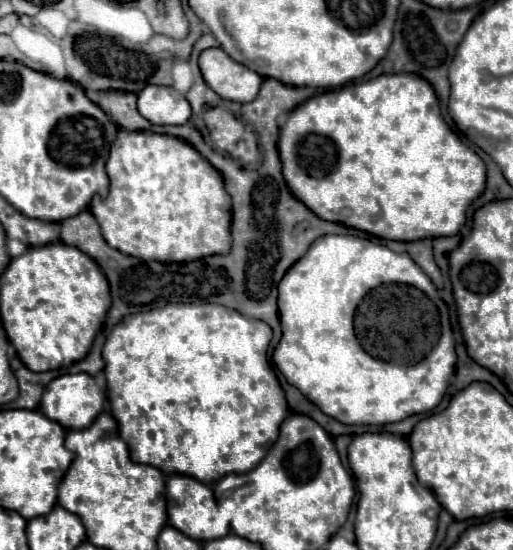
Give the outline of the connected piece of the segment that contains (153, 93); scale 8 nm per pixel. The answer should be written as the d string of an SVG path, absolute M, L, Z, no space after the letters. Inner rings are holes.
M148 85L138 93L138 111L154 125L184 125L192 115L190 103L182 93L176 93L172 87L158 87L158 85Z

